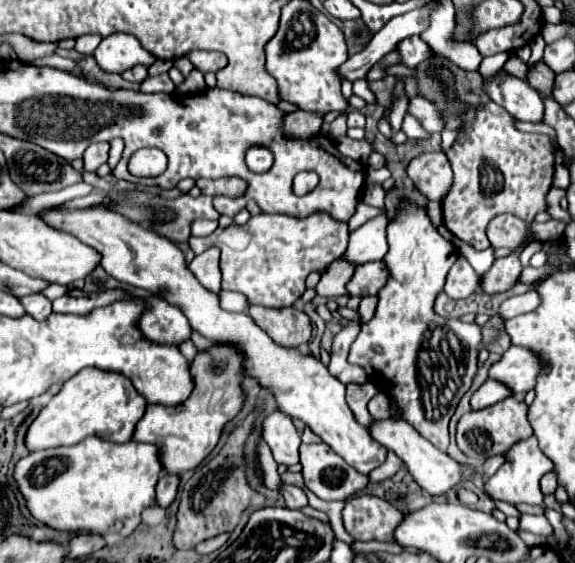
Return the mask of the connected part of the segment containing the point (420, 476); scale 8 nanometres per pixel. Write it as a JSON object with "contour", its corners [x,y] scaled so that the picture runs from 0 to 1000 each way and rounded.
{"contour":[[[650,744],[647,755],[640,758],[647,780],[654,780],[657,787],[664,787],[671,798],[685,801],[706,826],[706,833],[713,837],[713,844],[720,847],[720,854],[741,869],[748,879],[772,879],[783,865],[793,865],[803,851],[797,822],[772,808],[769,801],[762,801],[758,794],[751,794],[751,787],[744,787],[744,780],[737,780],[710,748],[703,744]]]}

